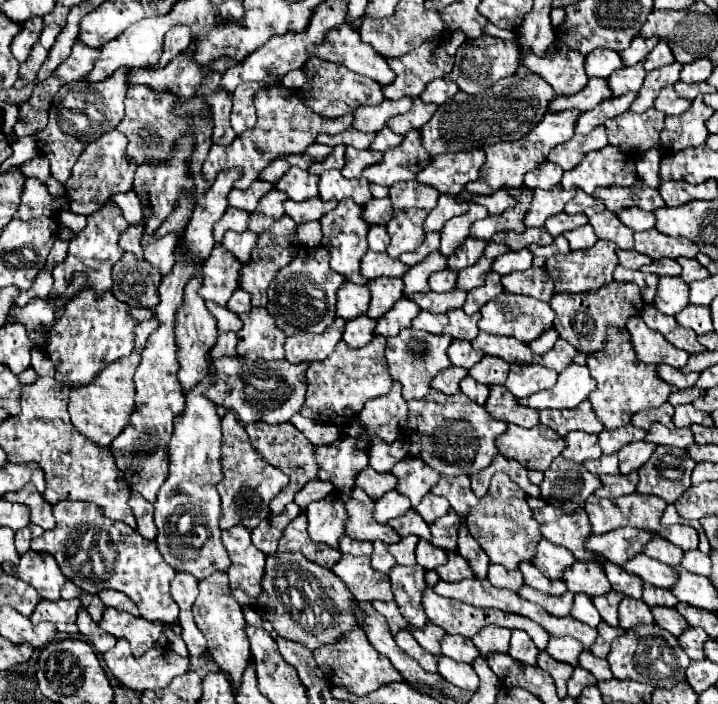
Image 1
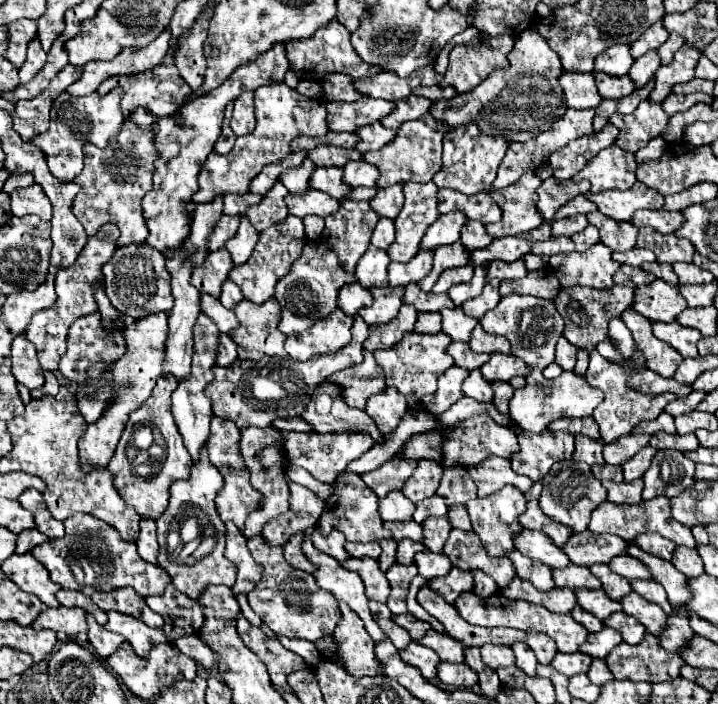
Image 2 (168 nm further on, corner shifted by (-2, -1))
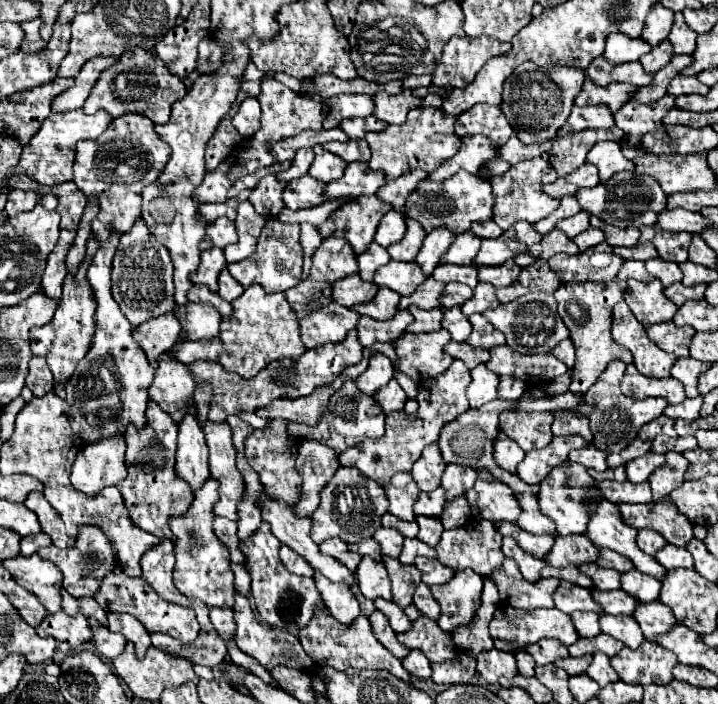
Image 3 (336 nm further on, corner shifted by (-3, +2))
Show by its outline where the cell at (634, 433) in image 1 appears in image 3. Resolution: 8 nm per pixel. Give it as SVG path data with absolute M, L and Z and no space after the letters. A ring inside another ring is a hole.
M634 438L634 442L630 442L630 446L626 446L622 452L618 454L608 454L608 466L610 468L618 468L618 466L624 466L628 464L632 458L638 458L642 454L650 452L650 440L640 440L640 438Z

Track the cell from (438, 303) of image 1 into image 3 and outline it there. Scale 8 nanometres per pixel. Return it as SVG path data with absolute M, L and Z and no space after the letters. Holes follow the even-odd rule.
M432 276L426 278L426 282L422 282L418 286L418 290L410 296L402 296L400 300L400 308L408 308L412 304L416 304L418 308L424 308L424 310L432 310L432 308L440 308L440 296L444 292L444 284L442 282L436 282Z

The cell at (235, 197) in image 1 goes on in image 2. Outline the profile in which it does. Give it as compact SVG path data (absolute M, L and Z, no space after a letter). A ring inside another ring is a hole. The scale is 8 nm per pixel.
M245 193L245 195L225 195L223 197L223 213L225 215L245 215L247 207L261 201L261 195Z

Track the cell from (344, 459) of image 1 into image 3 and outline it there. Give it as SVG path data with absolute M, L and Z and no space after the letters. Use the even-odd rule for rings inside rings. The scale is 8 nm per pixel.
M348 380L334 398L330 398L330 412L318 422L318 426L308 428L306 424L288 424L288 434L294 440L316 440L328 448L332 448L336 454L342 454L344 450L362 444L364 440L380 438L384 434L384 414L378 402L374 402L372 396L362 394L356 386L354 380Z

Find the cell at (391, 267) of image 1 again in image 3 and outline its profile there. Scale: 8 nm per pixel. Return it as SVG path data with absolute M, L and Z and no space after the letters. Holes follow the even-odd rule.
M372 242L364 254L356 256L356 260L358 260L358 266L360 266L360 272L358 274L362 276L362 280L372 282L376 270L380 266L384 266L384 264L390 262L390 254L386 252L386 248L382 248L380 244Z

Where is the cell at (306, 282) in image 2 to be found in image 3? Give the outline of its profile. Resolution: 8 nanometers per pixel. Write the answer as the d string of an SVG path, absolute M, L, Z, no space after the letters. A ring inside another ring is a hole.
M324 238L324 242L314 250L312 254L312 268L308 278L304 278L298 286L290 288L284 292L290 308L296 312L298 320L306 318L308 314L312 314L314 310L320 310L322 306L332 302L332 286L336 280L346 278L358 274L358 264L356 264L356 256L350 250L350 244L344 238Z

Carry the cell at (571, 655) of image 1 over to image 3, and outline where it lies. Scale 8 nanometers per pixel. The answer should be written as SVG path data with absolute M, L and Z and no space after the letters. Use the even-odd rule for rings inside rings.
M568 656L568 658L558 658L558 662L554 662L554 664L562 670L566 670L570 676L578 676L578 674L586 672L590 662L592 662L592 656L580 656L580 658Z

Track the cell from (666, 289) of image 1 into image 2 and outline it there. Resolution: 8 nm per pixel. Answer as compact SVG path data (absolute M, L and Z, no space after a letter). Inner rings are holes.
M661 279L635 289L633 309L649 321L675 321L685 307L687 303L681 299L677 285L669 285Z

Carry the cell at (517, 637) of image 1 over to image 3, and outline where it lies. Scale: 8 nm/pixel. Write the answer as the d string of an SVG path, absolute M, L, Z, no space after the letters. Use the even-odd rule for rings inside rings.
M520 650L520 652L516 652L514 656L516 656L516 660L518 660L518 672L520 672L522 676L526 676L526 678L530 678L530 676L534 676L534 666L536 666L536 662L534 662L534 658L532 658L530 654L526 654L524 650Z

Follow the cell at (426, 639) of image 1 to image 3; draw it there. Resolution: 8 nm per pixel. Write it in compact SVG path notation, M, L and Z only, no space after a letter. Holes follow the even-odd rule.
M378 598L378 600L374 602L374 606L388 616L388 622L390 622L390 626L394 628L394 632L406 632L406 630L412 628L412 620L404 614L402 608L394 606L394 602L388 602L388 600L384 600L384 598Z

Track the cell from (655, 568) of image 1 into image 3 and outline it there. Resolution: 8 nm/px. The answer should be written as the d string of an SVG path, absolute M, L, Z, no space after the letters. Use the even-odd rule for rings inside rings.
M600 548L600 556L598 556L598 566L602 568L614 568L618 572L628 572L628 570L634 570L634 564L630 562L630 558L614 552L614 550L602 550Z

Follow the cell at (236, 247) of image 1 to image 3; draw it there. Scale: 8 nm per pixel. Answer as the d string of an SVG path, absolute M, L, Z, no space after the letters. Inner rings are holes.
M240 202L238 206L238 218L236 218L236 230L238 230L238 242L224 248L226 262L240 262L250 258L256 252L256 238L260 230L264 228L264 218L254 214L254 208L250 202Z

